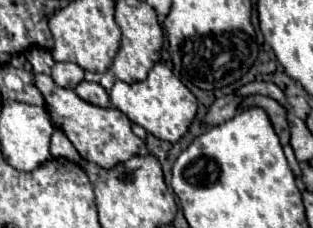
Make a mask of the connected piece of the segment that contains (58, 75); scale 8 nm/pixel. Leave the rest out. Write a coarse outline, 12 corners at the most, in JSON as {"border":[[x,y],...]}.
{"border":[[56,62],[52,78],[62,88],[76,88],[84,70],[74,62]]}

